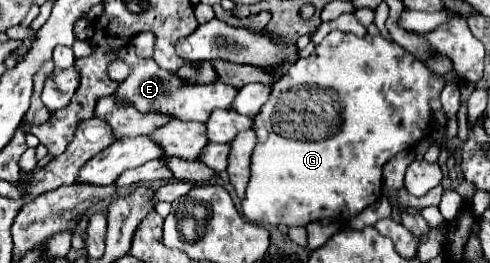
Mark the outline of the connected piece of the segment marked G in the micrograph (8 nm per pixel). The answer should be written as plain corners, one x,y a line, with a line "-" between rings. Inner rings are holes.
333,30
319,46
315,46
315,52
309,58
299,58
295,64
291,64
287,74
283,74
273,84
269,102
253,118
255,134
257,134
257,146
253,150
253,156
251,156
249,186
247,186
247,192
245,192
245,200
241,202
243,214
247,216
249,222
255,222
255,224
265,224
267,222
267,224
275,224
275,226
279,226
279,224
285,224
285,226
307,226
309,222
323,220
323,218
351,220
355,214
363,212
367,206
371,206
371,202
381,198
381,168
383,168
383,164
389,158
393,158
395,154
413,148
425,136
425,132
429,128
429,122
431,122
429,100
439,96
443,86
445,86
443,78
433,76
431,70
421,60
417,60
413,54
409,54
399,44
395,44
391,40
385,40
383,36
355,38
353,34

